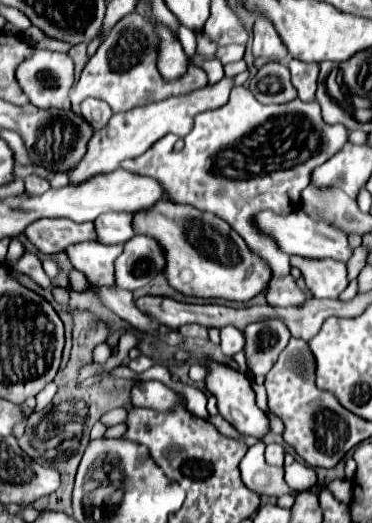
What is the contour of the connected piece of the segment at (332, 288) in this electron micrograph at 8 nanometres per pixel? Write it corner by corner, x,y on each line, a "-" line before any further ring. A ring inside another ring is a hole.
291,256
291,266
301,270
307,288
315,298
337,298
349,284
345,264
335,260
307,260
301,256

